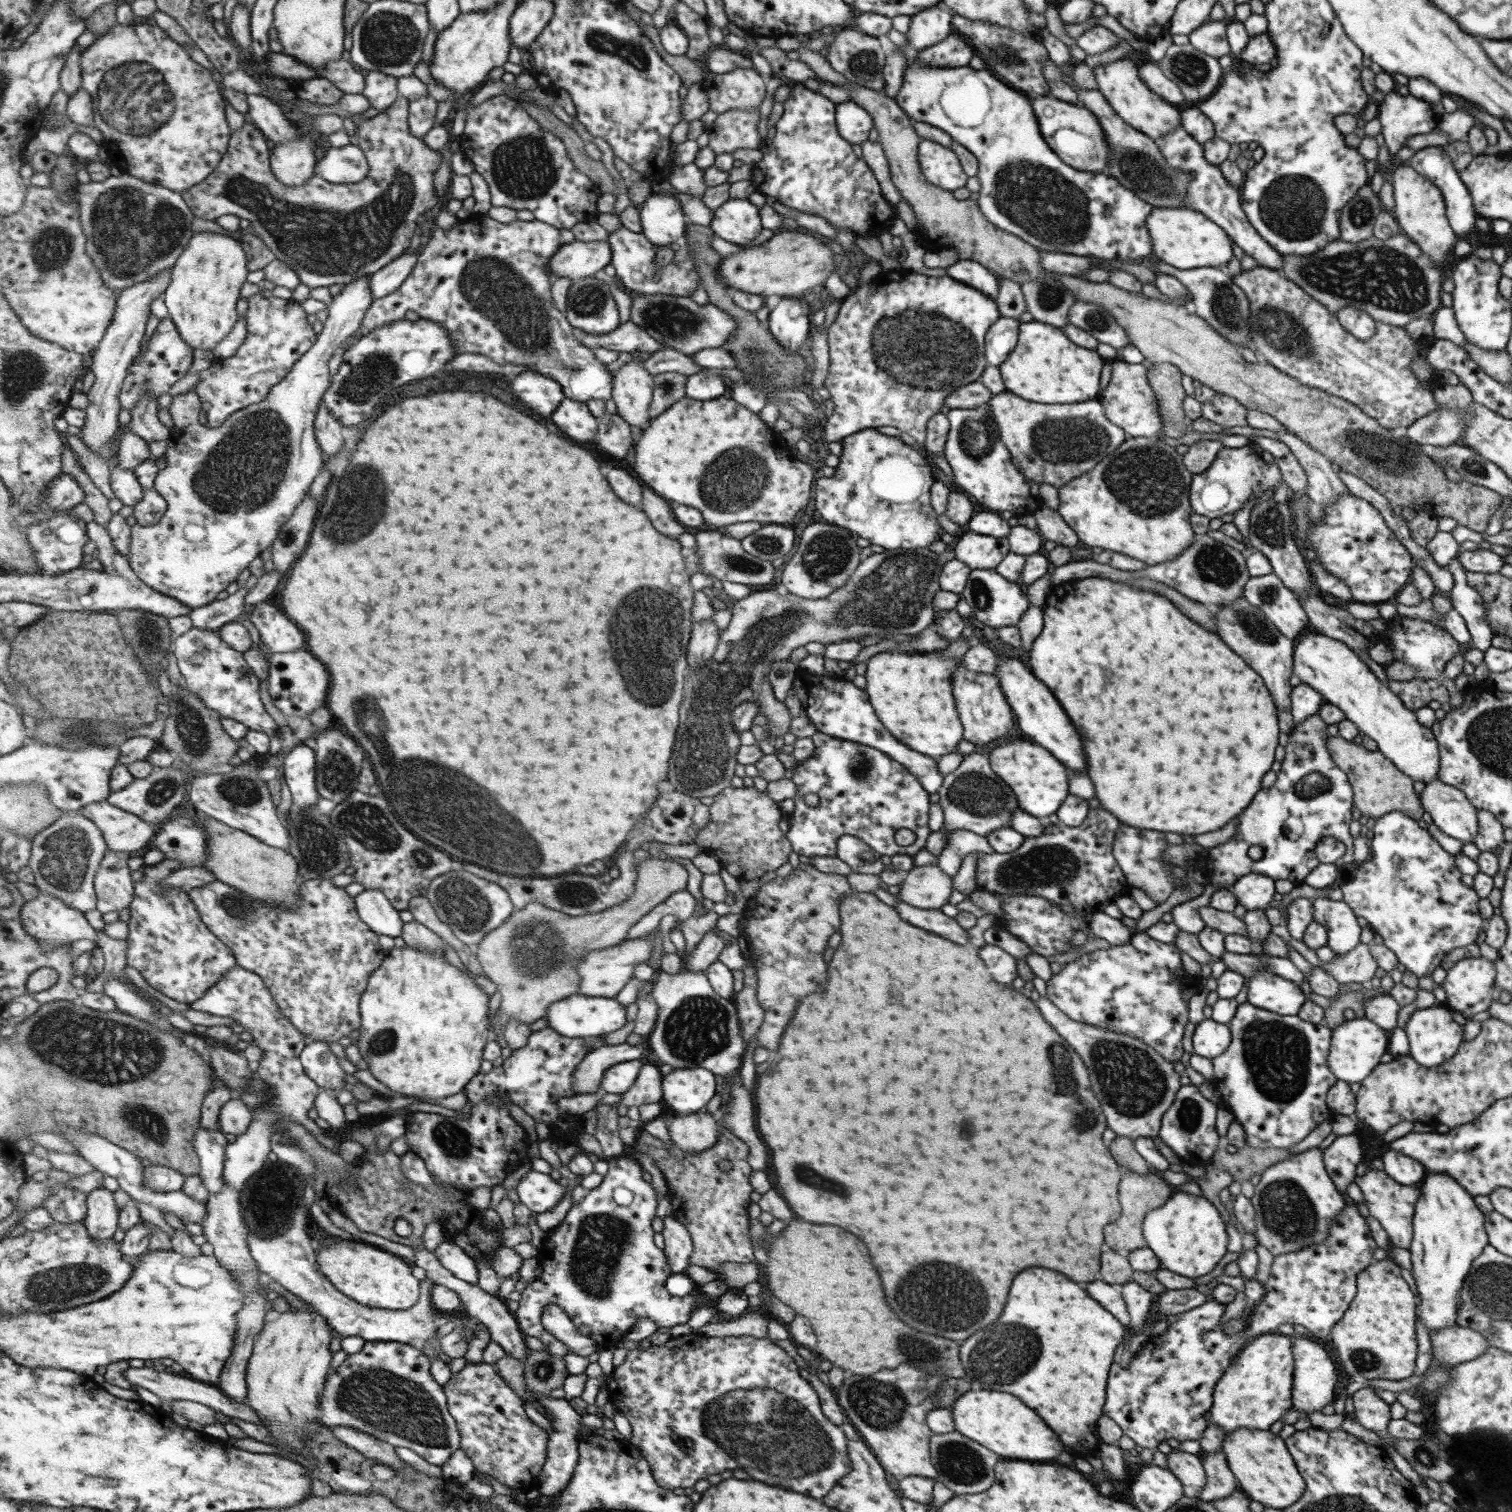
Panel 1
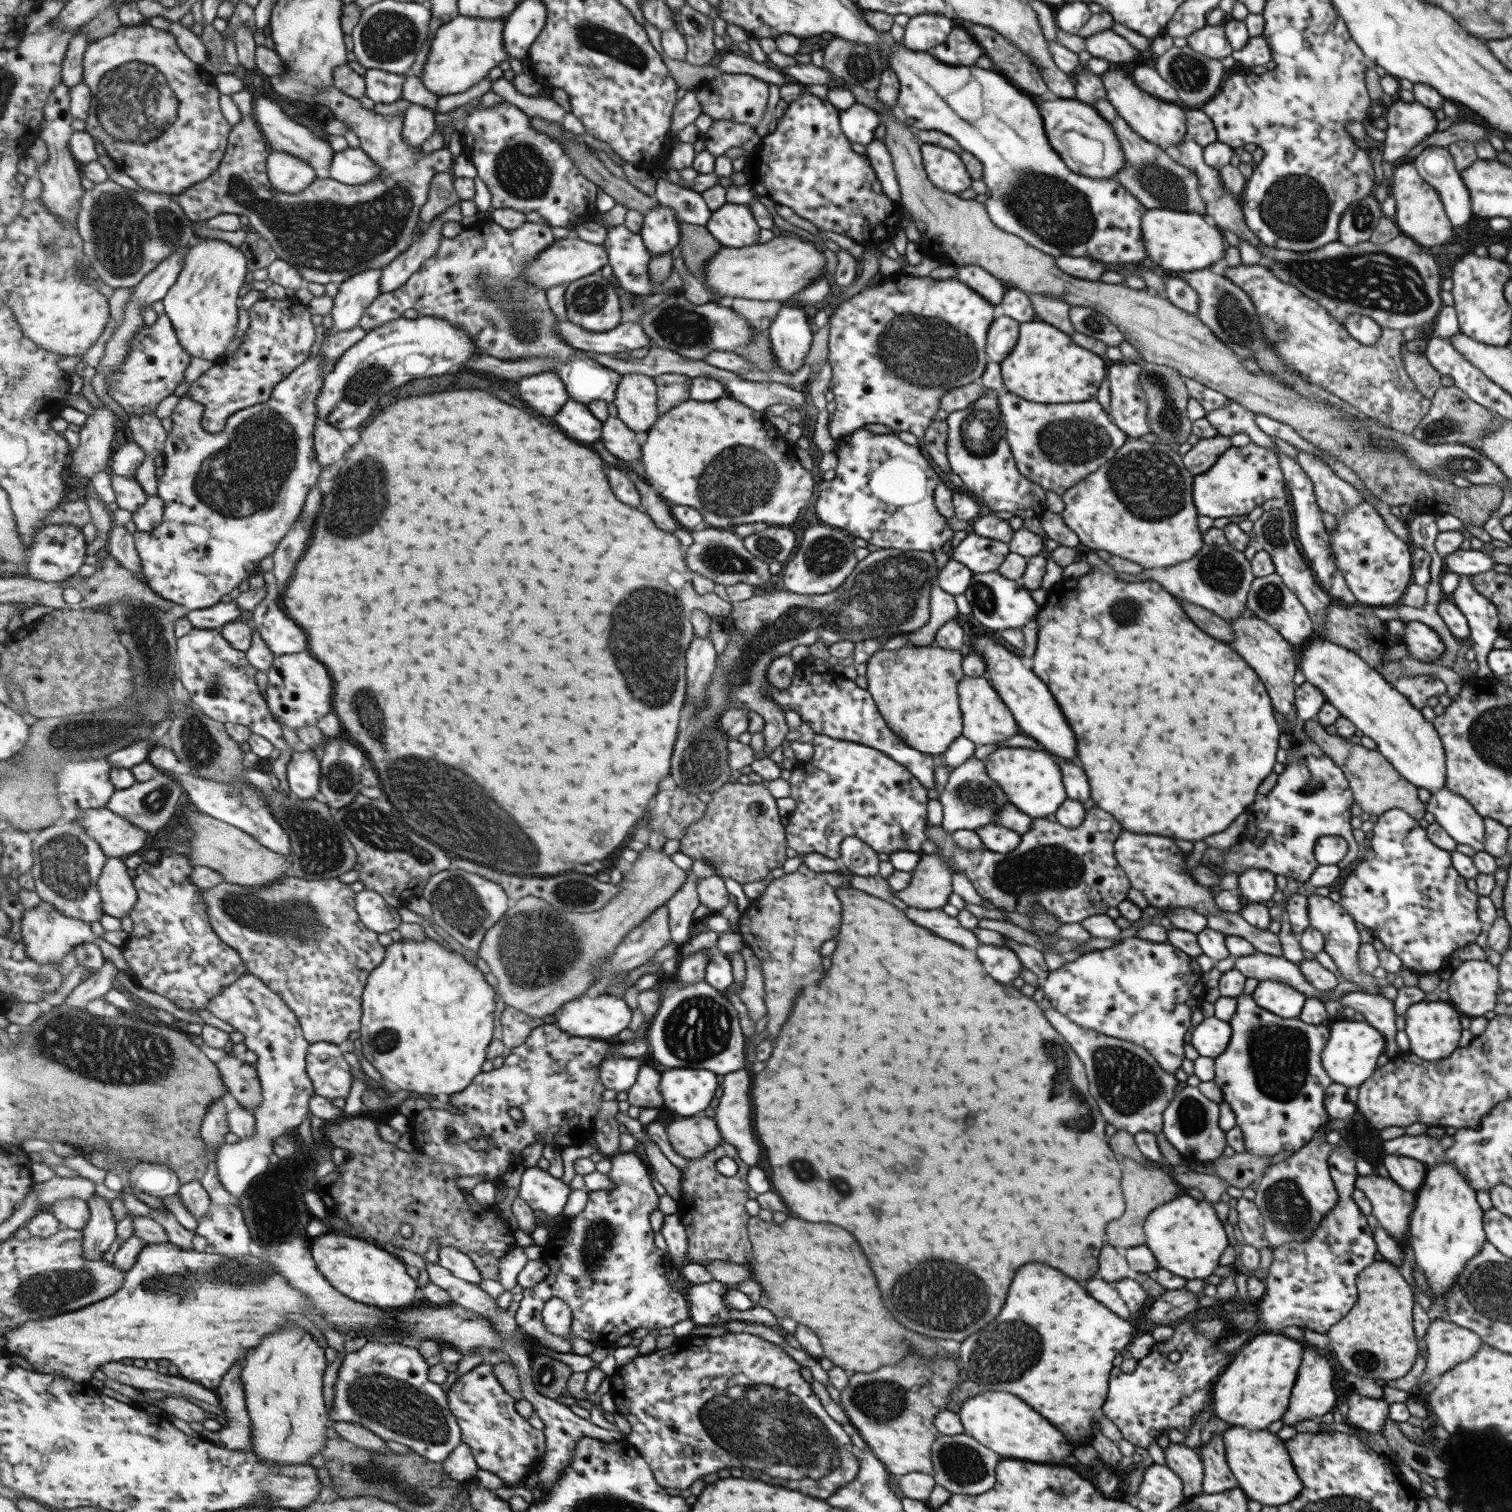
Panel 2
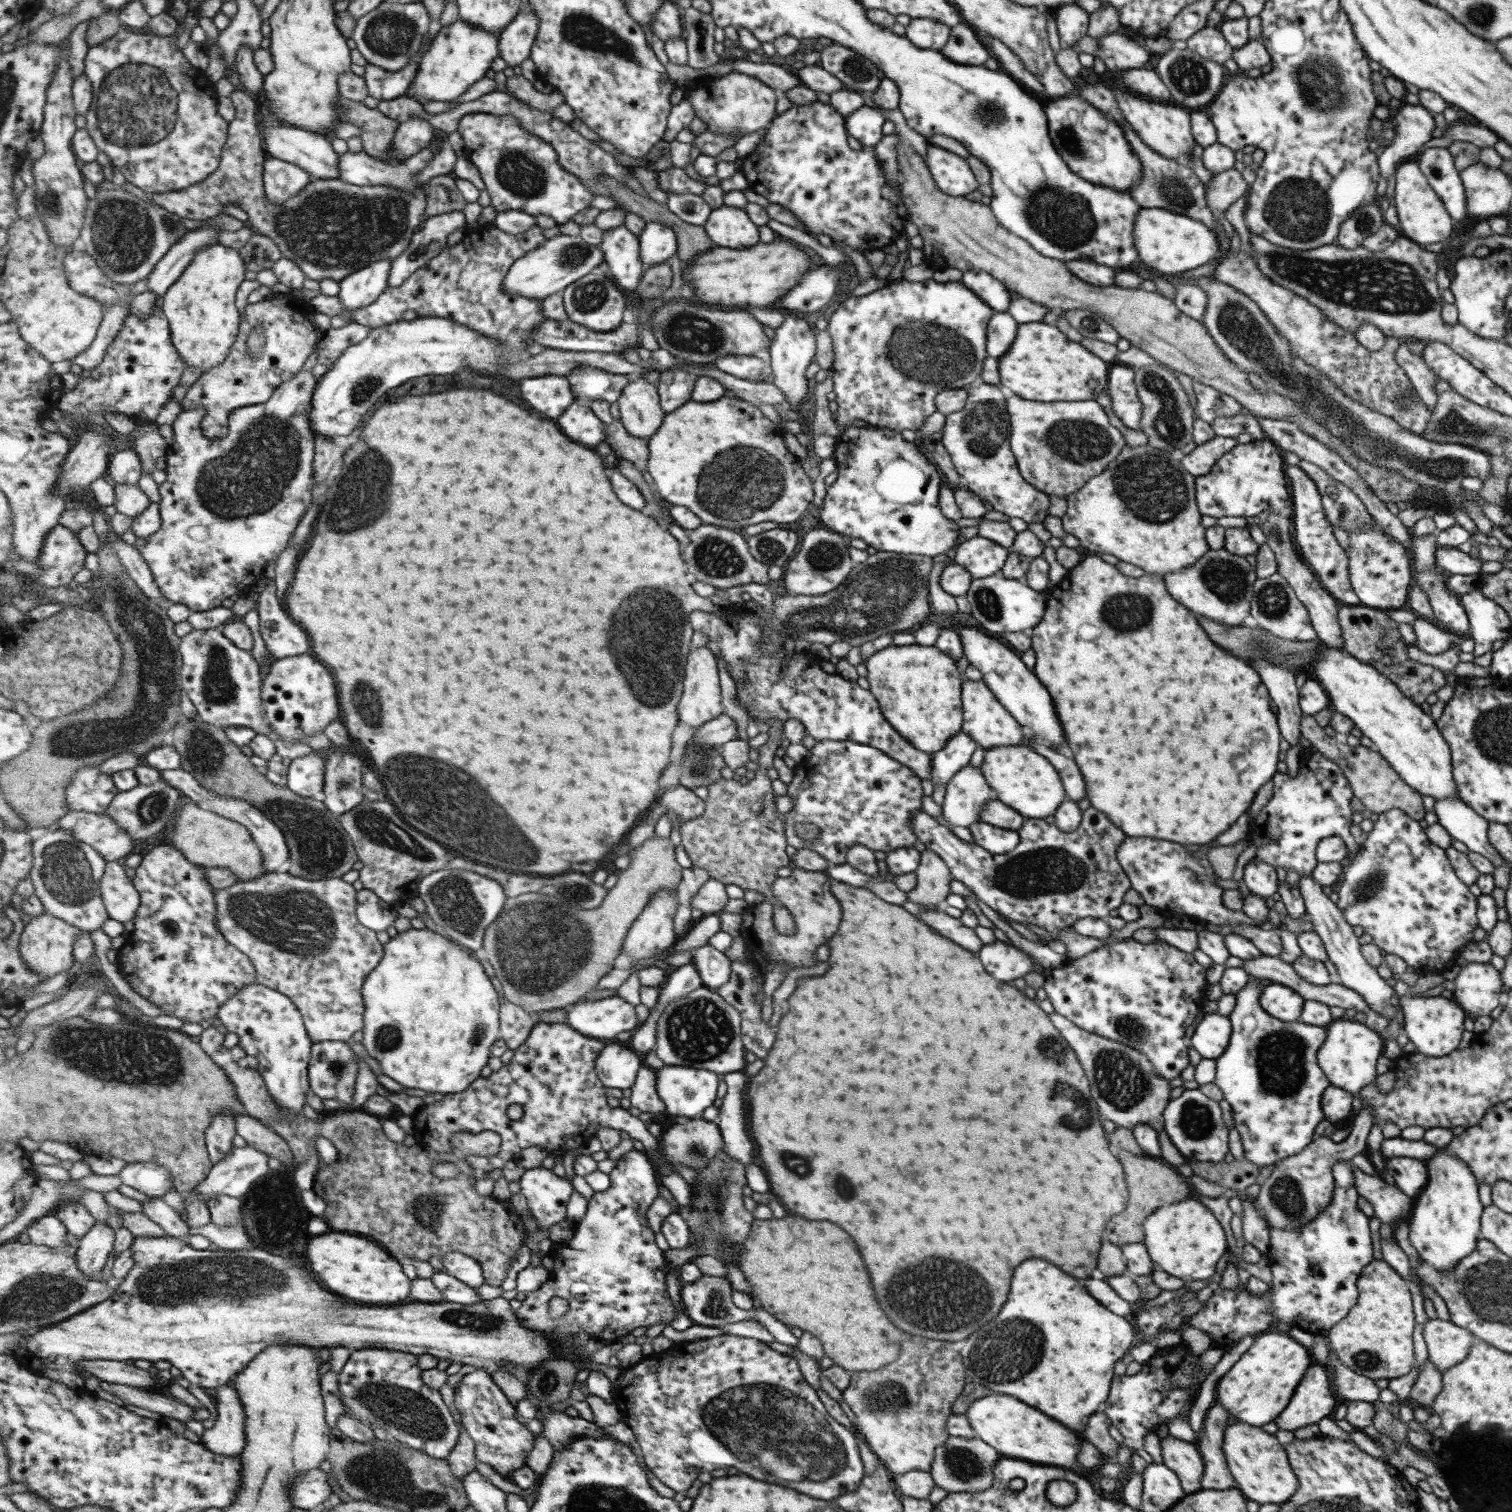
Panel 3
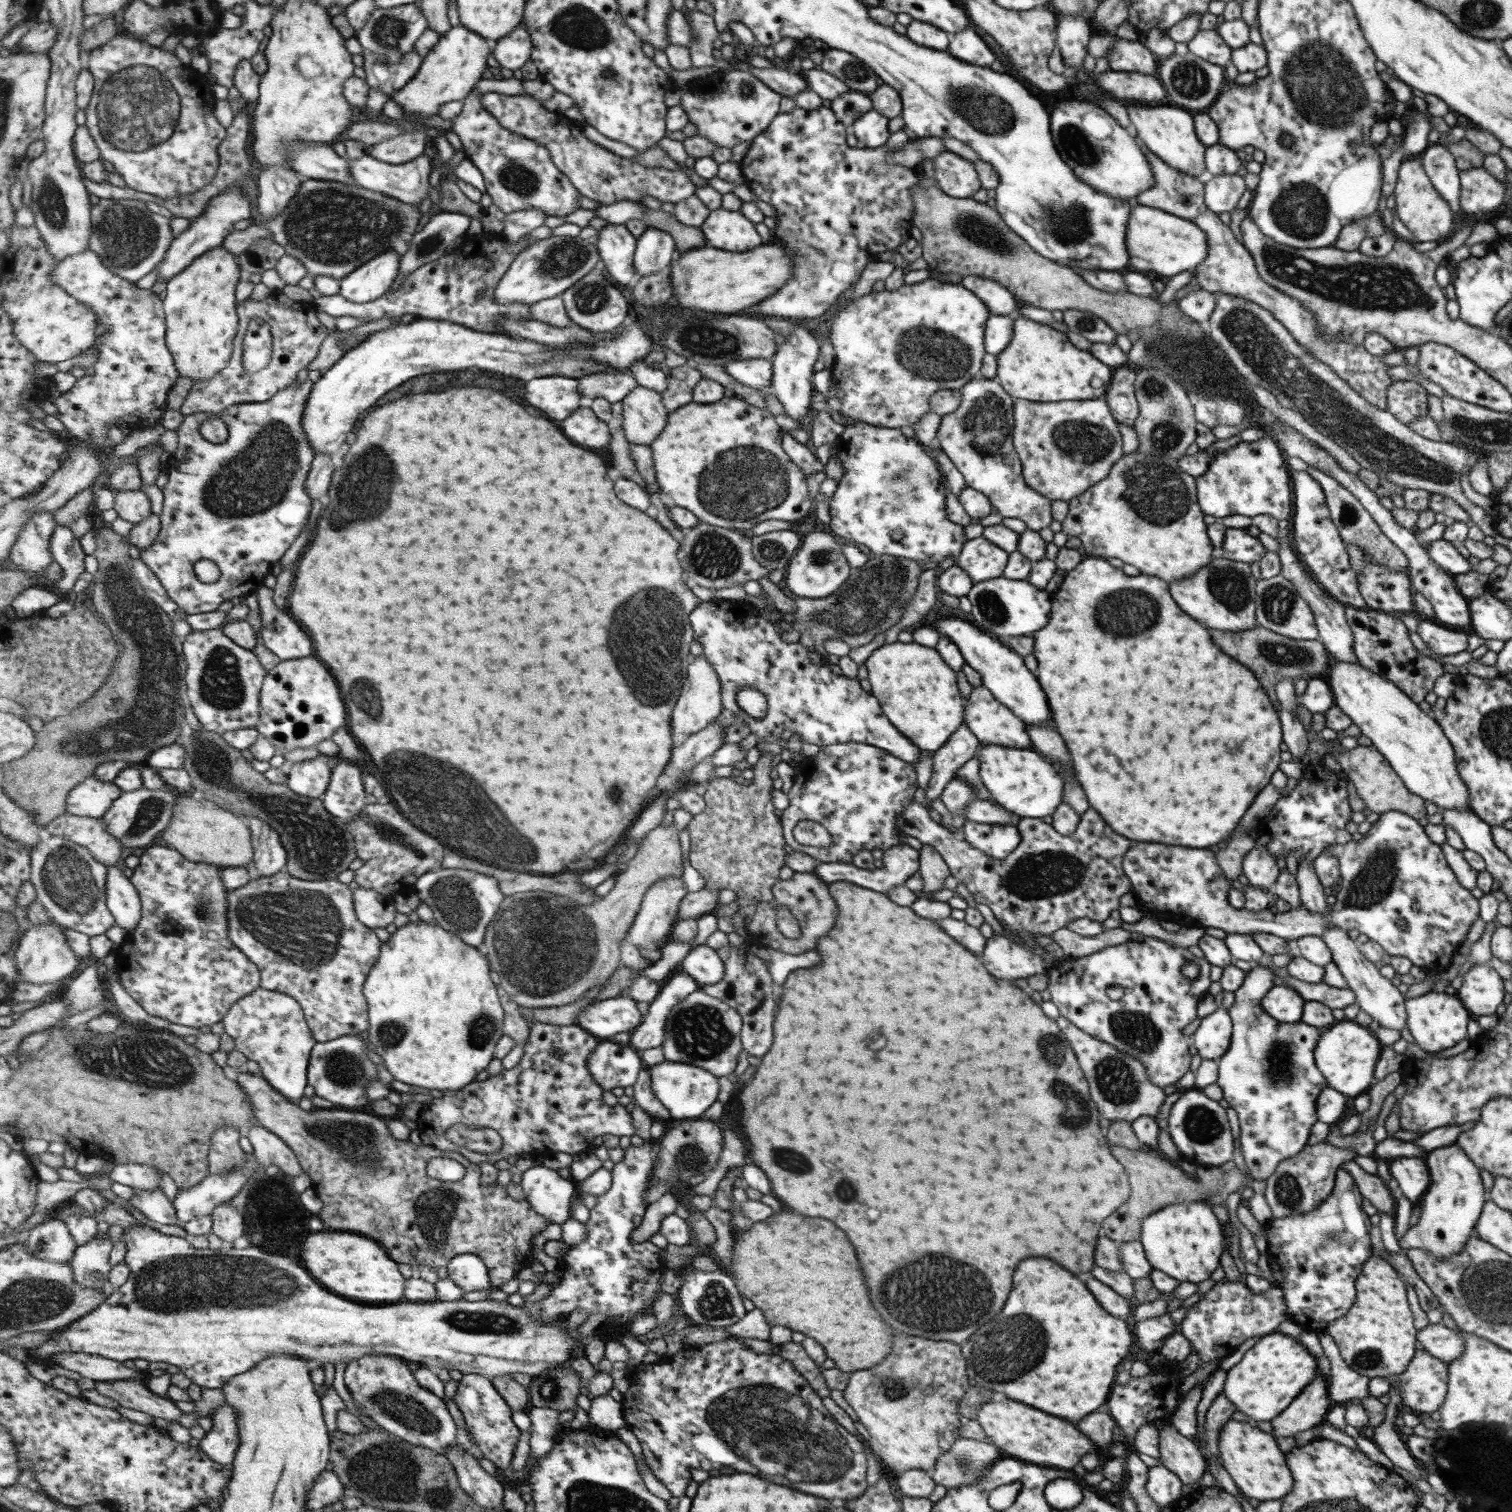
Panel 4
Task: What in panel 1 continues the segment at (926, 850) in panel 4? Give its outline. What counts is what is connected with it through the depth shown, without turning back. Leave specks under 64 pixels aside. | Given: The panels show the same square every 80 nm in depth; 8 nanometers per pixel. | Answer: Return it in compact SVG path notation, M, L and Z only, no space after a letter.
M936 864L912 866L903 873L896 897L915 908L935 910L948 903L951 889L951 878Z

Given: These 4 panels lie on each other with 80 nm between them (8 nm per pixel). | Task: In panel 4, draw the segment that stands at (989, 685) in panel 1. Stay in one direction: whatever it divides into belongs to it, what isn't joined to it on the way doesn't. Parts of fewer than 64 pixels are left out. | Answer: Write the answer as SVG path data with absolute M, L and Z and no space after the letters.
M971 687L964 708L969 730L980 744L998 744L1009 748L1031 748L1024 722L985 689Z

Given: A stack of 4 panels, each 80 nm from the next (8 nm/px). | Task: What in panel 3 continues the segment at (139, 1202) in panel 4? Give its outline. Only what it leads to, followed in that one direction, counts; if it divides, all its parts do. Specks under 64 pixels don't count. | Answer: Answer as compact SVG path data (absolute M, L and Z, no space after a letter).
M153 1197L144 1202L143 1212L153 1222L160 1224L166 1230L167 1236L189 1242L190 1224L181 1216L178 1210L169 1206L163 1197Z

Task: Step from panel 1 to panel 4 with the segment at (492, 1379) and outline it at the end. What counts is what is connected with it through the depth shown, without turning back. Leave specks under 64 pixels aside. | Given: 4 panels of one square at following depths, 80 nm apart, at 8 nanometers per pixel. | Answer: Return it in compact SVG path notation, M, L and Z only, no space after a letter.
M465 1374L453 1399L464 1413L466 1424L477 1440L484 1458L489 1459L500 1469L509 1468L517 1442L521 1438L521 1428L513 1422L513 1411L499 1390L495 1389L494 1381L482 1374Z

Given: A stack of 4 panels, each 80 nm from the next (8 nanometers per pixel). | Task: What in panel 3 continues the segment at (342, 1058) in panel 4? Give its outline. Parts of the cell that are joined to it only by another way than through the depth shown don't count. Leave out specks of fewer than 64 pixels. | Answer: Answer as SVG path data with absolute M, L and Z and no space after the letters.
M323 1041L314 1043L310 1058L310 1085L312 1091L323 1098L333 1098L340 1102L343 1108L355 1102L355 1084L359 1078L357 1054L349 1046L349 1041Z

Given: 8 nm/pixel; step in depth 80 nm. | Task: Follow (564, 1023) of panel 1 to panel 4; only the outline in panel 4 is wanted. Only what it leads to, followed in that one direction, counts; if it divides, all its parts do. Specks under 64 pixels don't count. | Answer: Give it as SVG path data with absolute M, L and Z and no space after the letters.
M619 995L587 1005L578 1016L577 1025L600 1040L611 1040L619 1032L631 1033L645 1016L630 996Z

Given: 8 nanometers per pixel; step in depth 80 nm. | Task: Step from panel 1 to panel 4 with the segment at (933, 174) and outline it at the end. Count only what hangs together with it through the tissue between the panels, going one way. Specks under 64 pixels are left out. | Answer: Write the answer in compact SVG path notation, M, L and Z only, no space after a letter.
M943 150L931 162L934 180L946 196L957 199L970 198L981 188L973 163L969 163L961 156Z

